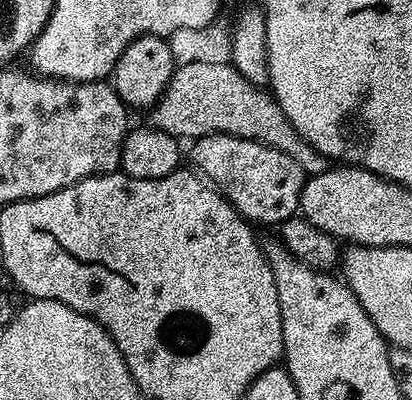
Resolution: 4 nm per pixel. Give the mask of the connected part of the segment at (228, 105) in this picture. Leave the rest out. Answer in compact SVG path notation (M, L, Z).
M230 62L176 66L165 93L150 108L149 115L150 126L180 141L194 141L206 135L236 135L269 145L285 153L285 157L293 157L308 176L320 175L329 169L328 159L295 132L275 96L245 81Z

